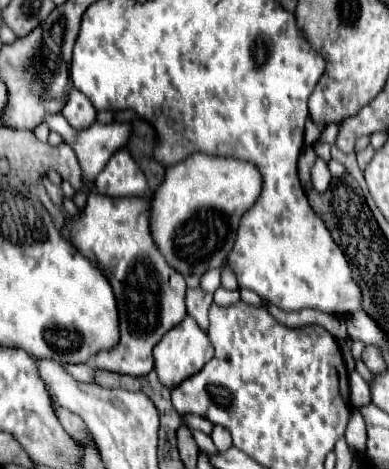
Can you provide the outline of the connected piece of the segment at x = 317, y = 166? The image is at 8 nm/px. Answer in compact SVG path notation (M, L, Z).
M317 158L311 168L311 182L313 182L313 190L317 190L321 194L327 190L329 182L331 182L331 172L327 168L327 162L323 162L321 158Z

